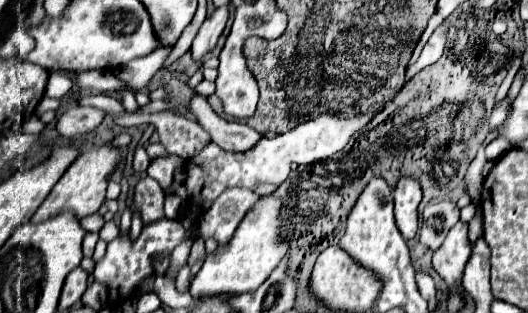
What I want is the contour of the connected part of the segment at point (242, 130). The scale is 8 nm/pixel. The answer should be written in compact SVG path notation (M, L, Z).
M194 96L190 110L196 114L200 126L212 136L212 142L222 146L224 150L246 152L254 148L254 144L258 144L258 140L262 138L254 128L246 124L222 120L218 114L214 114L204 96Z

